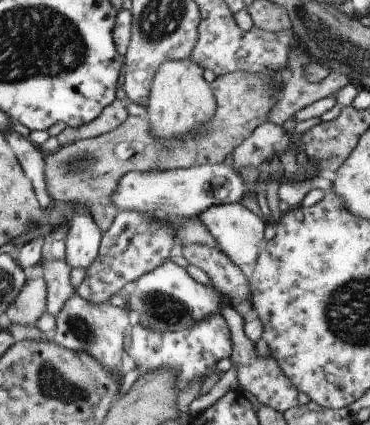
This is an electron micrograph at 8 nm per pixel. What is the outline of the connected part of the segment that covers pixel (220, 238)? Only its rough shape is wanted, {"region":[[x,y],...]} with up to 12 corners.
{"region":[[240,202],[196,217],[243,270],[254,265],[264,223]]}

